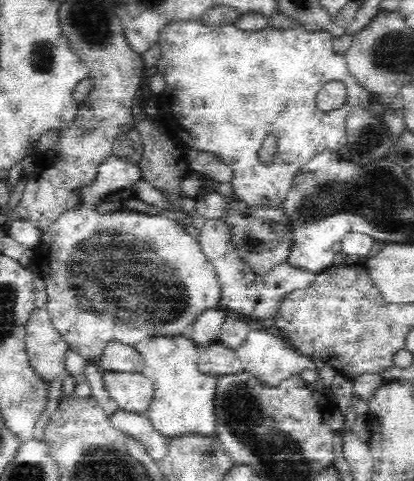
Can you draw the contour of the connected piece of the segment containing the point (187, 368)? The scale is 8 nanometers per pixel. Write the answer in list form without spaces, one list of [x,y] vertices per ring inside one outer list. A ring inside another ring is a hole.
[[[145,339],[137,343],[135,351],[141,355],[145,367],[143,375],[155,385],[155,399],[145,413],[145,419],[153,423],[159,435],[165,439],[167,447],[187,435],[207,437],[219,443],[217,433],[217,377],[203,375],[197,369],[197,353],[199,349],[189,339]]]

